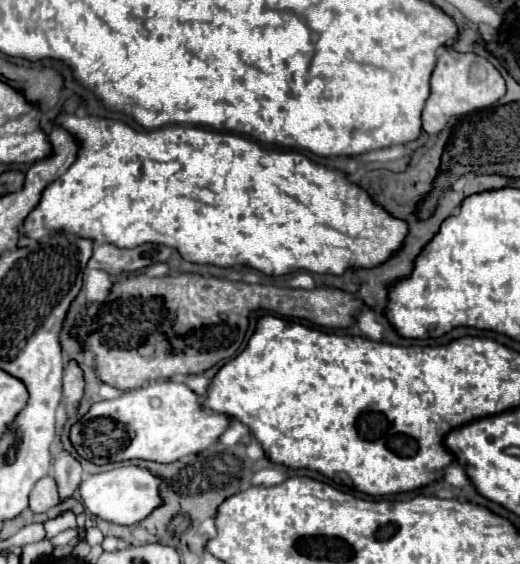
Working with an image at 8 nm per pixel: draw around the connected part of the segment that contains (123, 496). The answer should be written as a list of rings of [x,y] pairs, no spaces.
[[[123,465],[111,471],[103,471],[103,473],[93,475],[84,473],[79,493],[81,493],[85,509],[91,515],[103,521],[111,521],[111,523],[129,527],[129,525],[137,525],[145,521],[159,505],[163,505],[161,483],[163,479],[145,467]]]

